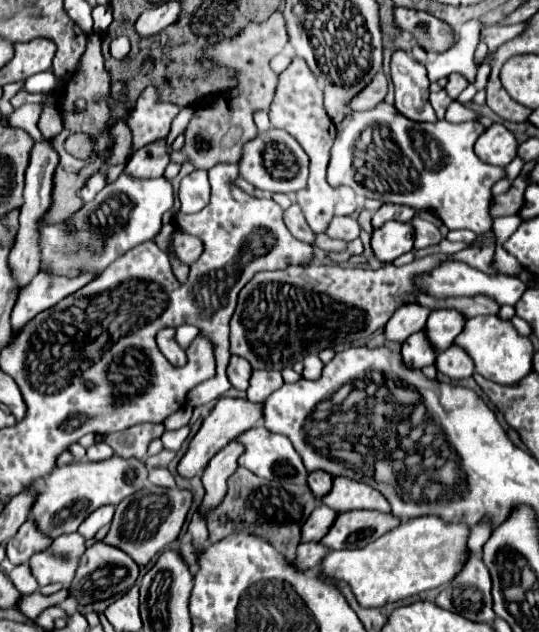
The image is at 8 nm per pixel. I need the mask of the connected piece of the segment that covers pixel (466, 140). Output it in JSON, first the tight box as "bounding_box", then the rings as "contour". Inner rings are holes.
{"bounding_box":[327,100,503,234],"contour":[[[383,100],[367,112],[347,114],[337,124],[337,138],[331,148],[327,180],[333,186],[339,186],[339,184],[351,186],[355,190],[355,194],[361,194],[365,198],[377,198],[381,202],[411,206],[417,212],[431,210],[441,218],[441,222],[449,230],[465,228],[465,230],[473,230],[475,234],[483,234],[483,232],[491,230],[491,222],[493,222],[489,216],[491,186],[503,178],[503,168],[483,164],[473,152],[473,144],[483,130],[485,128],[475,120],[461,122],[461,124],[449,124],[447,120],[437,120],[433,124],[415,122],[415,120],[409,120],[407,116],[399,114],[393,104],[387,104]],[[365,130],[369,134],[367,144],[361,140],[361,134]]]}

